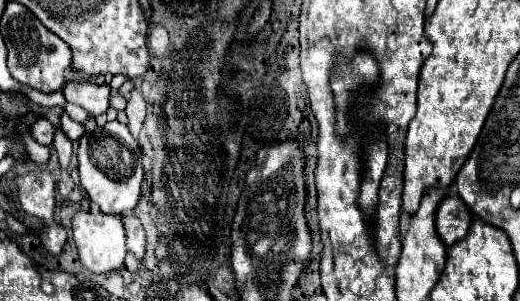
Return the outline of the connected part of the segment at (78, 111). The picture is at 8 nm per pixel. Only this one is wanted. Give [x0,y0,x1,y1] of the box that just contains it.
[64,104,90,124]

